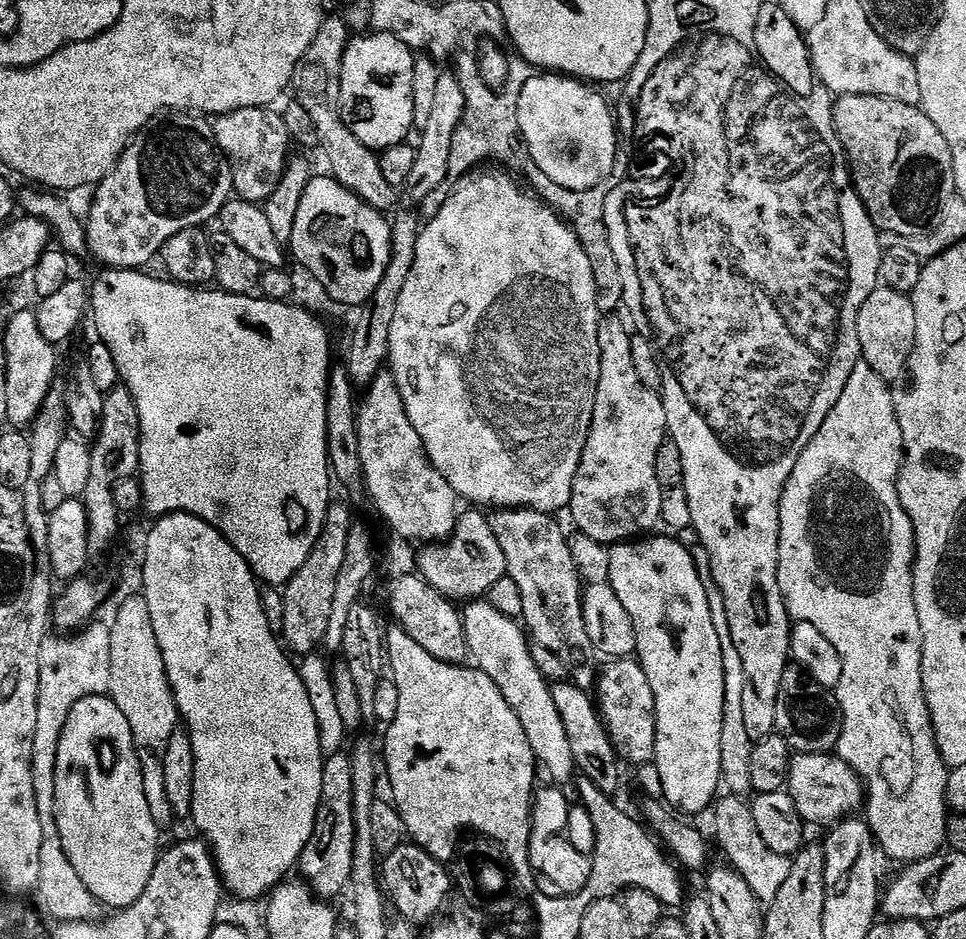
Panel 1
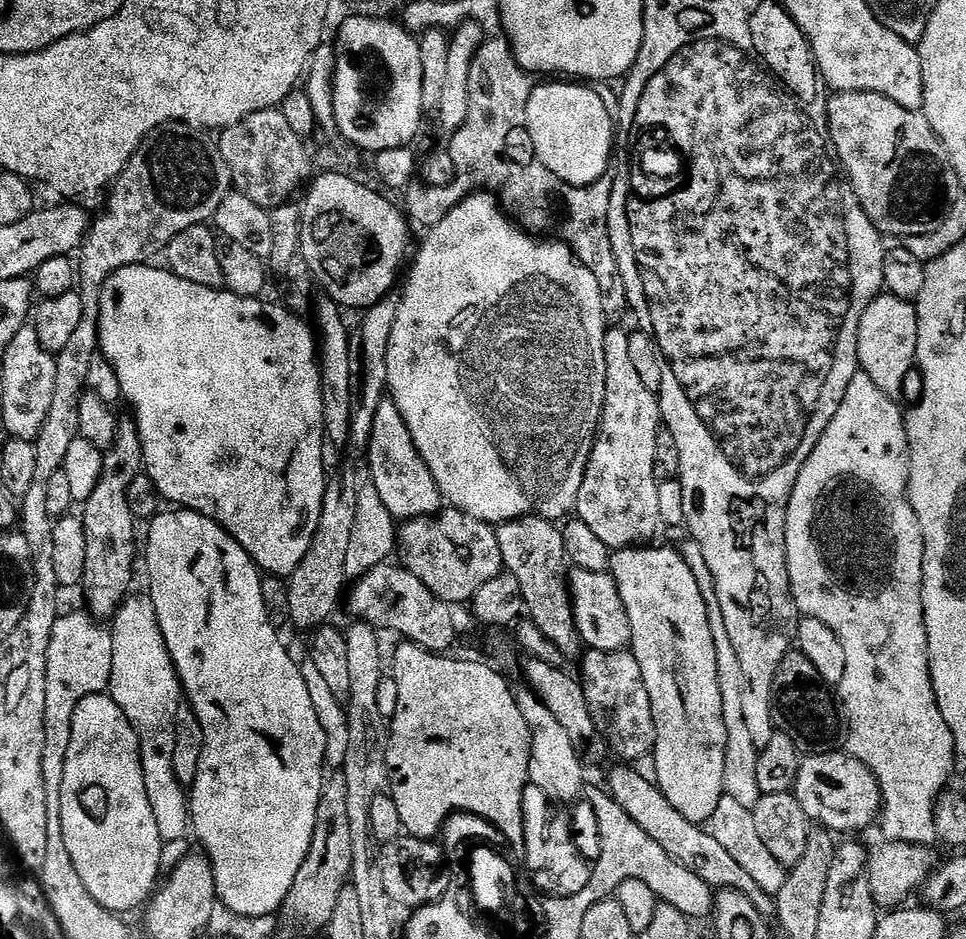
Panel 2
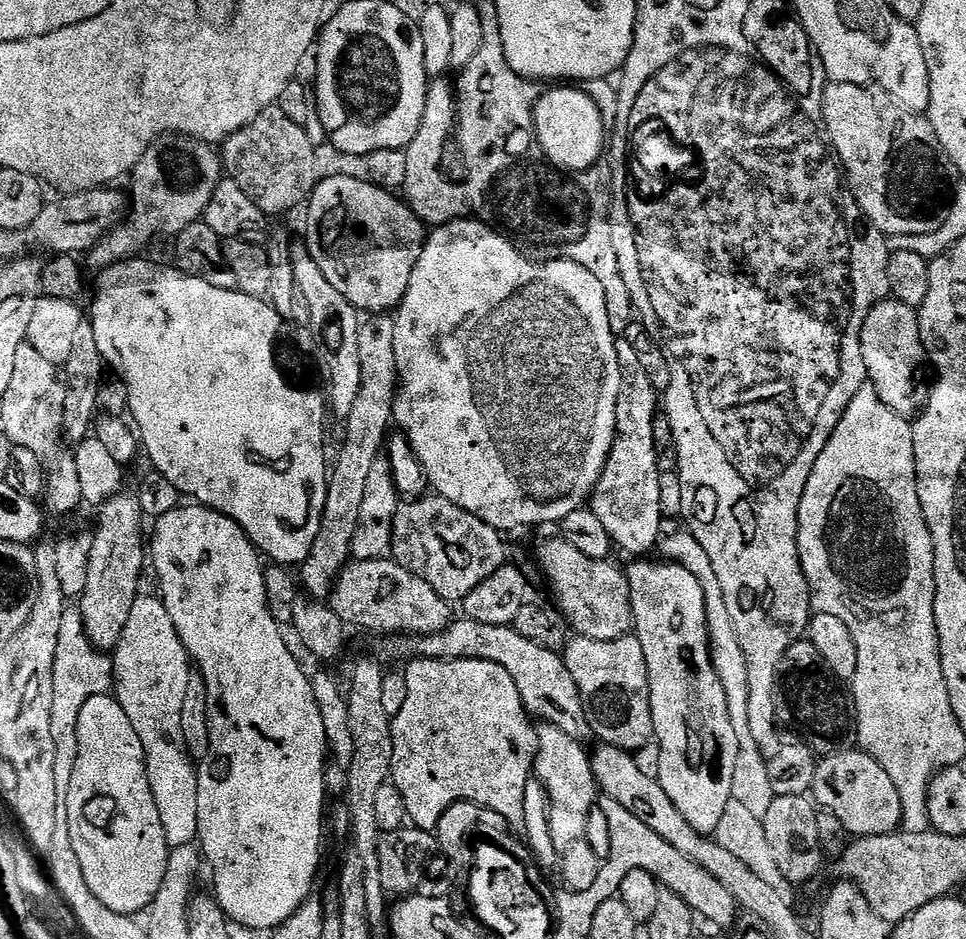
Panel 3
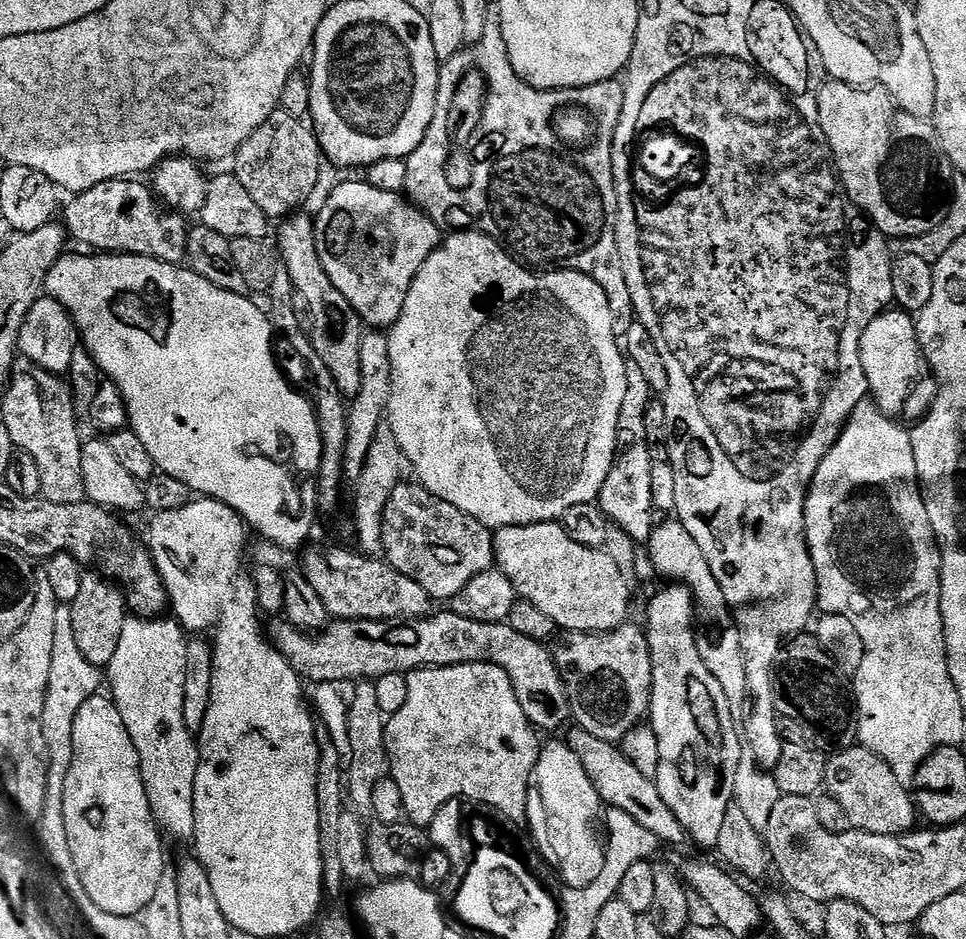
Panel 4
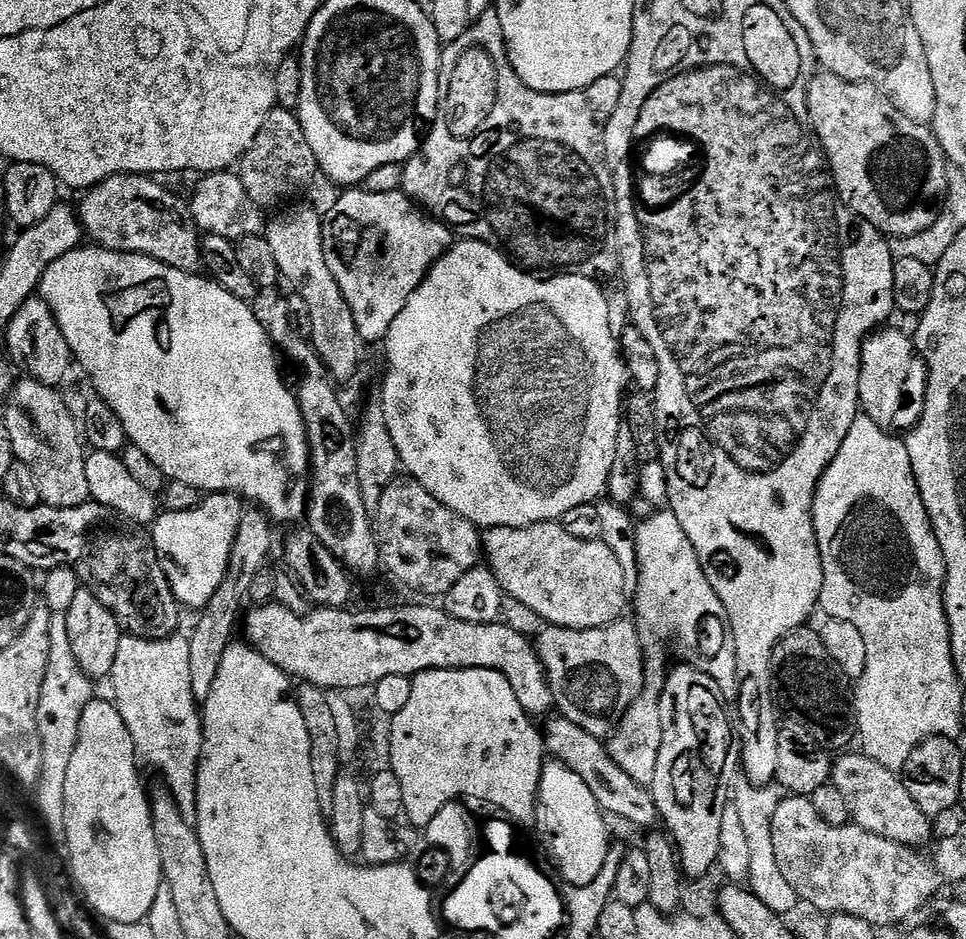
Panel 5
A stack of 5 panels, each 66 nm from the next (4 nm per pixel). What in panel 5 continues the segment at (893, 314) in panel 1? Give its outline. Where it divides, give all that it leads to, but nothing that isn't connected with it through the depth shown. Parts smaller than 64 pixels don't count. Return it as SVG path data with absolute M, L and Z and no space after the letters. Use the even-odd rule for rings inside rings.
M893 326L877 331L865 343L862 349L862 363L860 365L860 403L863 411L871 417L876 424L881 424L889 430L911 430L916 427L923 417L926 407L926 393L928 390L928 366L923 356L916 348L916 341L911 335L899 332Z

